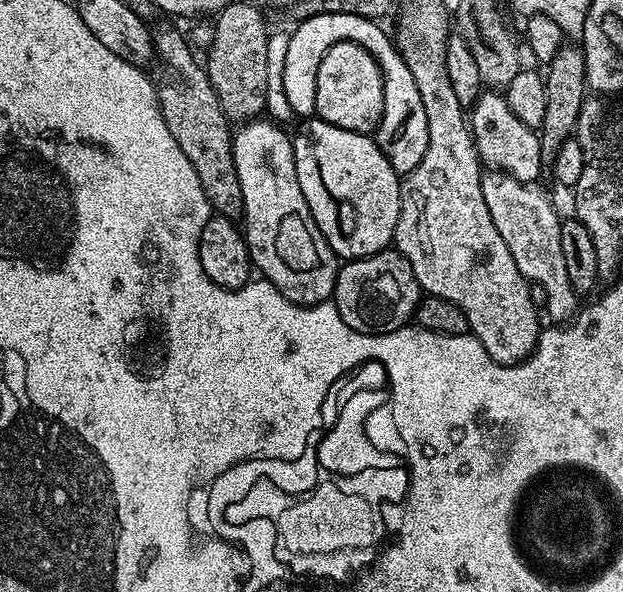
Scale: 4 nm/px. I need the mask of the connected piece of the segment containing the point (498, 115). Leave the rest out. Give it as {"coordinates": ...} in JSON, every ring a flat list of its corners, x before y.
{"coordinates":[[499,92,480,93,479,99,469,110,469,125,479,161,491,170,502,170,522,182,535,182,545,165,541,160,541,144,536,130,529,128,509,108,506,97]]}

